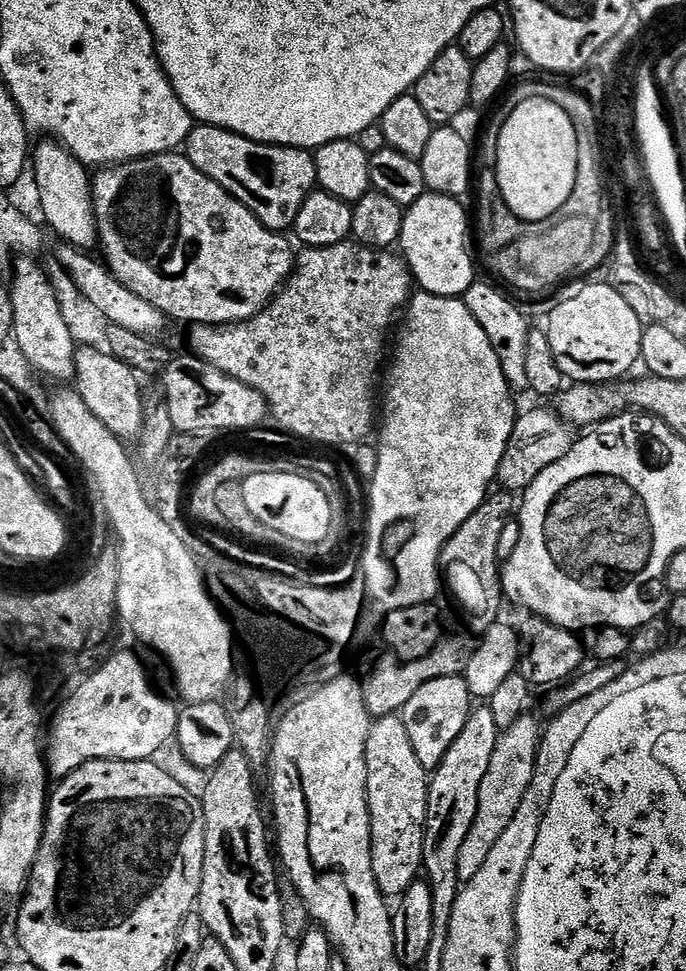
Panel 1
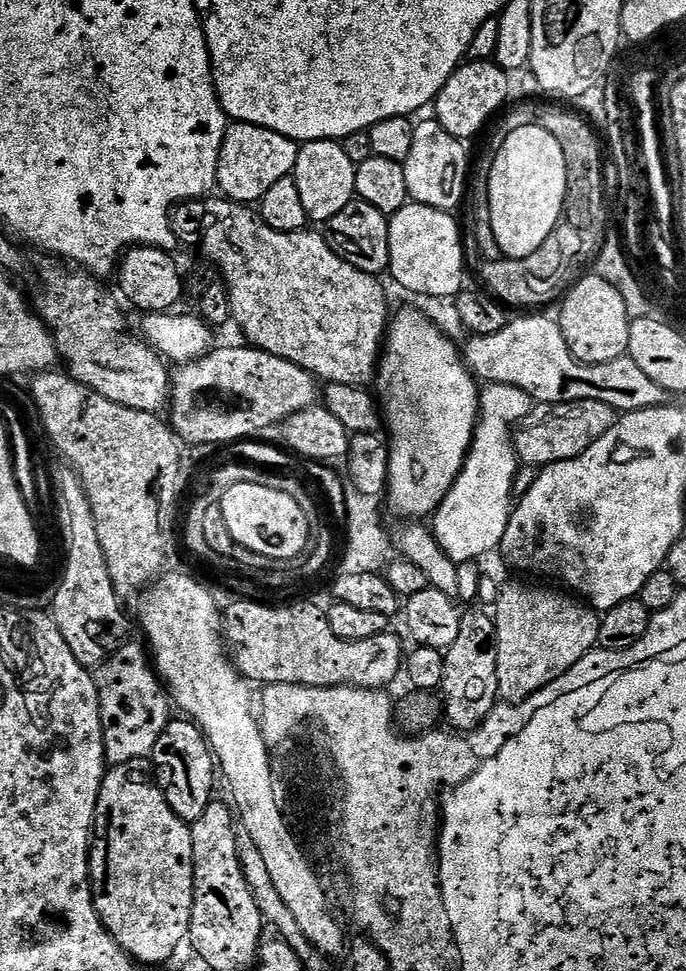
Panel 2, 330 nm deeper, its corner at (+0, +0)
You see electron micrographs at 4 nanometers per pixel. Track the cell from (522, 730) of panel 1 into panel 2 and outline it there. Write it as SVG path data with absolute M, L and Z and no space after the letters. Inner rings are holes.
M524 584L501 587L494 605L501 701L519 702L530 698L538 690L550 686L550 682L562 678L566 670L573 668L587 652L599 645L600 616L597 609L564 592L527 588Z

